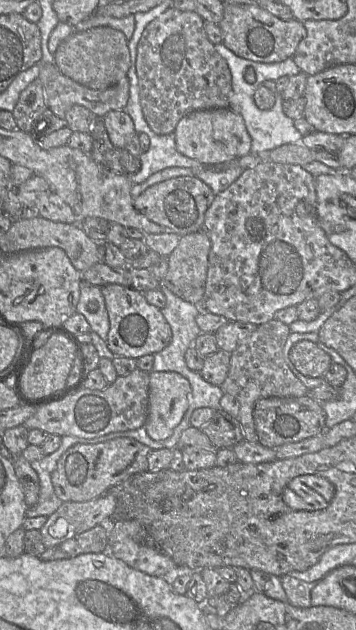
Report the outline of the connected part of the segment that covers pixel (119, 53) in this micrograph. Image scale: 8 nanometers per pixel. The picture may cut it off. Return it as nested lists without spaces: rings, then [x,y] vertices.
[[[95,27],[75,31],[63,40],[54,53],[54,63],[60,72],[93,90],[105,90],[115,86],[126,77],[130,67],[128,40],[125,35],[111,27]]]

